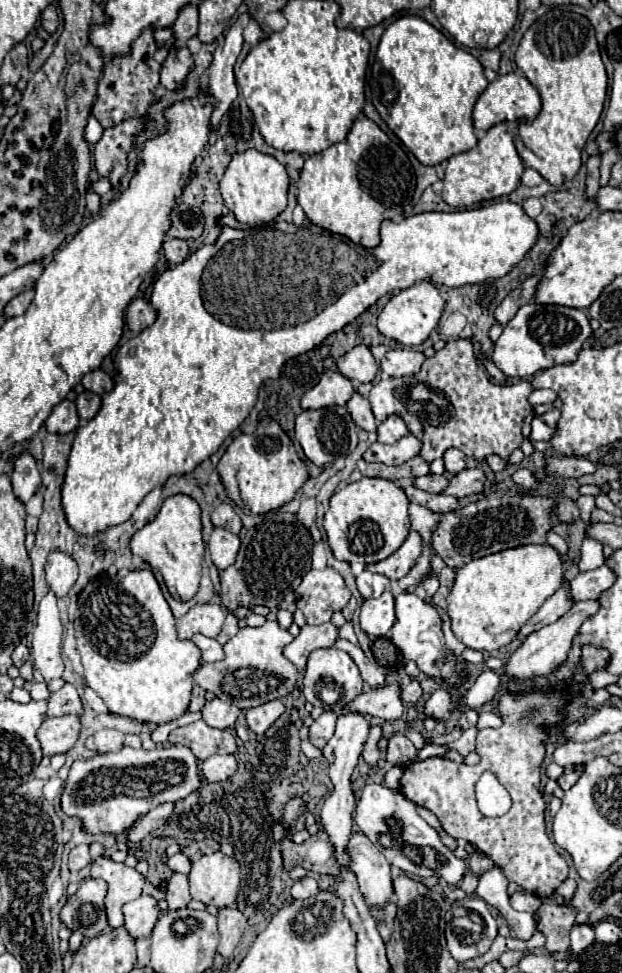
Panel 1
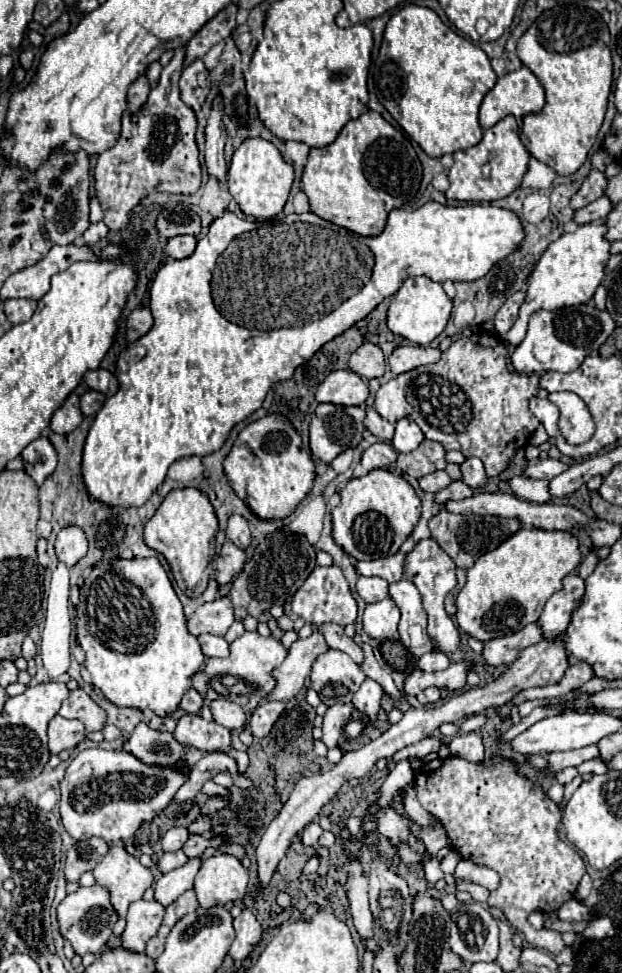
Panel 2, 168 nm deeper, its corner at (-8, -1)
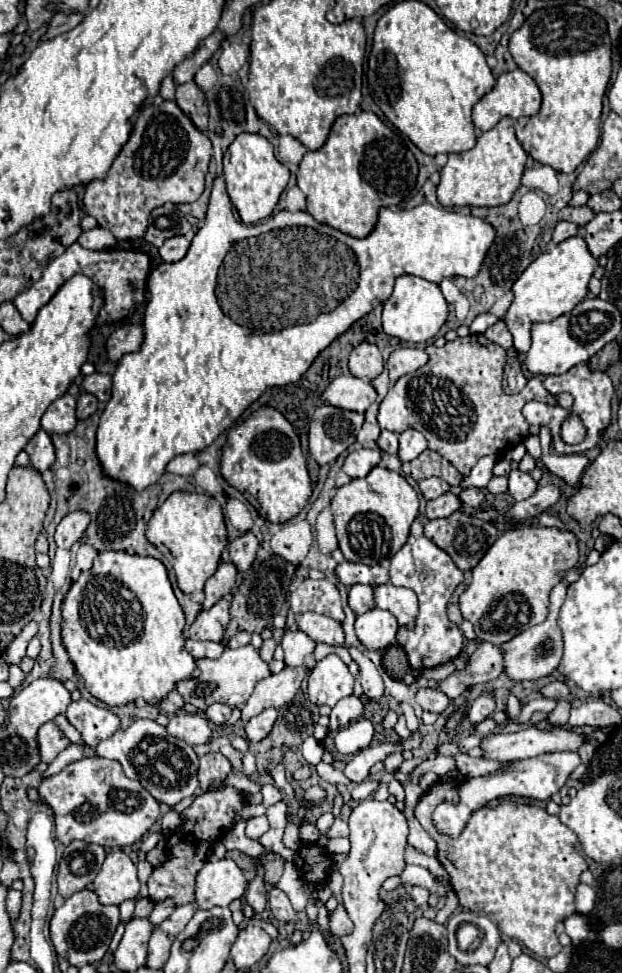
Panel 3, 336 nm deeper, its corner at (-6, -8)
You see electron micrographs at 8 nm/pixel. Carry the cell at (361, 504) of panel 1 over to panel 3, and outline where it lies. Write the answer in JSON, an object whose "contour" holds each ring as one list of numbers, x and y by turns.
{"contour":[[375,466,365,478,351,480,349,484,337,488,329,508,345,560,375,566,395,556,395,552,399,552,399,548,407,542,409,528,419,516,419,498,401,474]]}

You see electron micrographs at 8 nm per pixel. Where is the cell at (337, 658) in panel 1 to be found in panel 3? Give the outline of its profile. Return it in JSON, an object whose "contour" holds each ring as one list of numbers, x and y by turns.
{"contour":[[329,654,315,664,309,674,307,696,313,704,335,706,341,698,353,696,353,676,337,654]]}

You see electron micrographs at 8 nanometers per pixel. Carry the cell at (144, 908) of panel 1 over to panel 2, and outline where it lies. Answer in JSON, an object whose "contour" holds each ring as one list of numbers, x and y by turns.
{"contour":[[135,901,127,913,127,927,121,935,121,947,143,953,147,941,157,933,165,915,165,907,157,901]]}

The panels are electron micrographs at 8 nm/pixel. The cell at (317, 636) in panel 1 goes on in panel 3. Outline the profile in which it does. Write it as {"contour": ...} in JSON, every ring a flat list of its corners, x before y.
{"contour":[[287,666,279,674,271,674,259,680,249,702,241,710,241,718,247,722,265,708,281,708,283,704,289,704,299,692,305,674,307,674,307,666,297,666,297,668]]}

